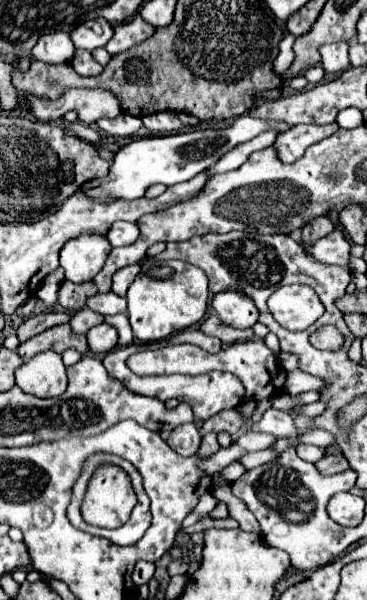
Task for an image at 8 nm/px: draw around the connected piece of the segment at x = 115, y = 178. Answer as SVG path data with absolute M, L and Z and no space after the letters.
M245 113L223 129L201 129L201 131L187 131L177 135L163 135L163 137L143 137L137 141L131 141L115 155L115 161L107 177L93 179L85 183L81 189L89 197L103 203L107 203L109 199L137 199L137 197L143 197L149 185L155 185L155 183L177 185L181 181L189 181L191 177L209 169L223 153L231 151L235 145L241 145L253 139L265 129L269 129L269 121L259 121Z

